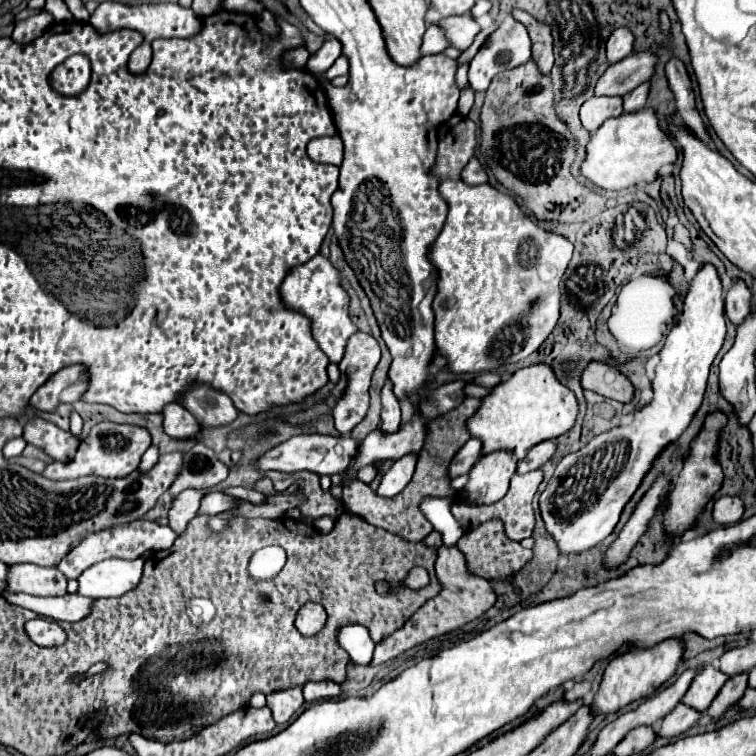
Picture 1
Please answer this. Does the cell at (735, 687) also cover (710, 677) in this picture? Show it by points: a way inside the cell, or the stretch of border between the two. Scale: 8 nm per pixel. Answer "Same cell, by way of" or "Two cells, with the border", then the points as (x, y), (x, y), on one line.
Two cells, with the border (708, 711), (710, 704), (712, 704), (712, 702), (716, 699), (716, 696), (720, 693), (721, 687), (724, 686), (724, 684), (731, 677)

